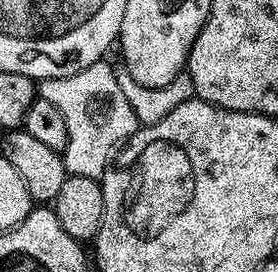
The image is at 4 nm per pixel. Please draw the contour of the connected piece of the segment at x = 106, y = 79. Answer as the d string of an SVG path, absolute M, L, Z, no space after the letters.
M93 63L88 69L80 69L80 73L72 73L72 77L37 80L37 98L56 105L68 128L68 145L64 152L67 175L101 180L111 159L140 130L136 113L132 113L132 105L128 105L128 99L120 90L115 68L110 68L108 63Z

